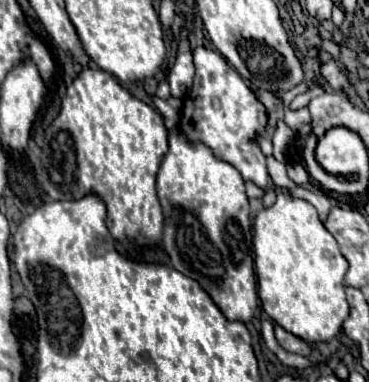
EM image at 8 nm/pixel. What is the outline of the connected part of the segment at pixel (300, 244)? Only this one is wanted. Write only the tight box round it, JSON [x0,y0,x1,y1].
[253,190,349,344]

